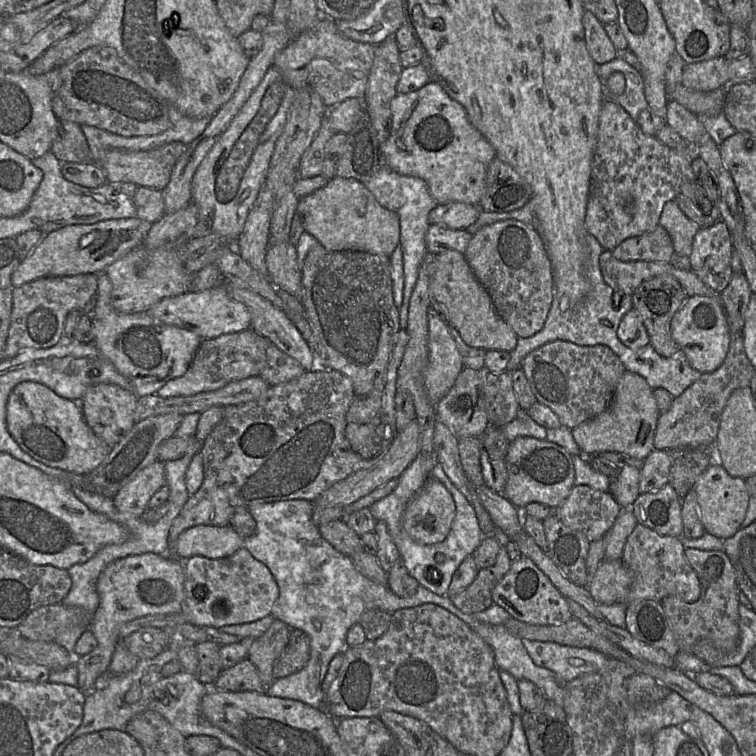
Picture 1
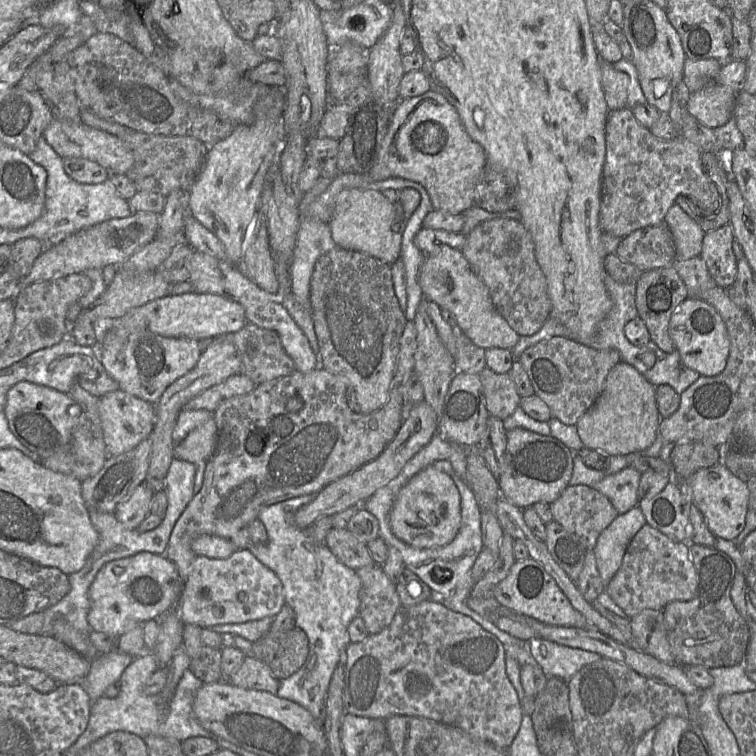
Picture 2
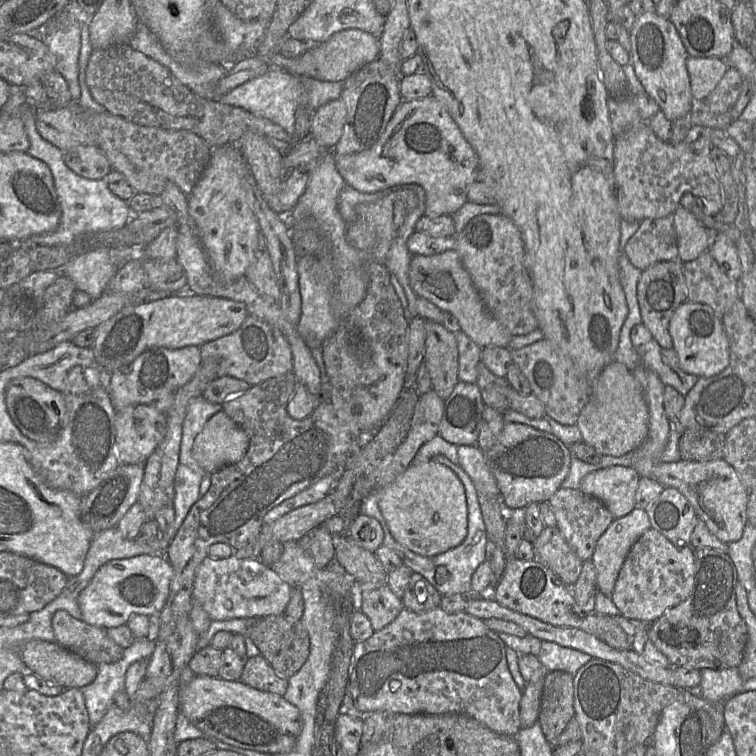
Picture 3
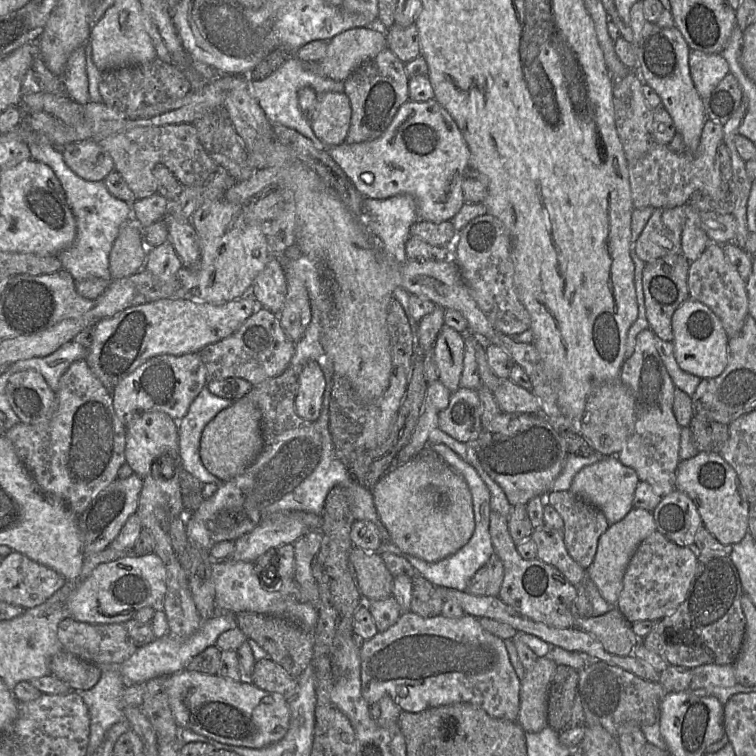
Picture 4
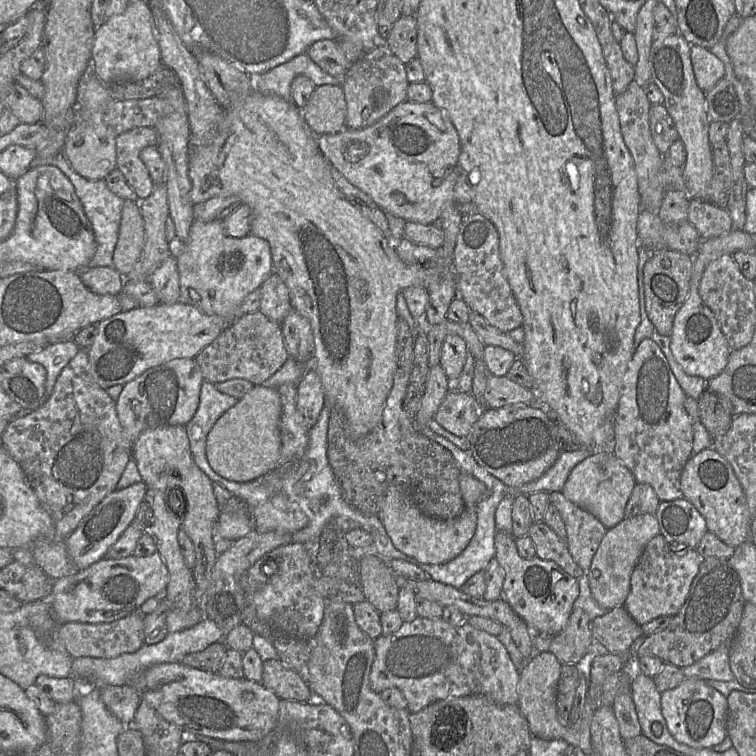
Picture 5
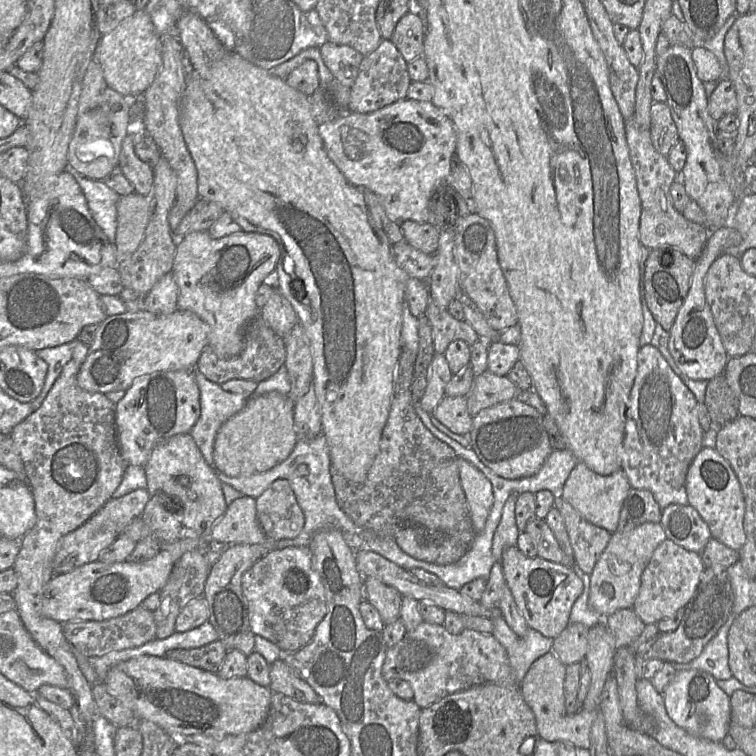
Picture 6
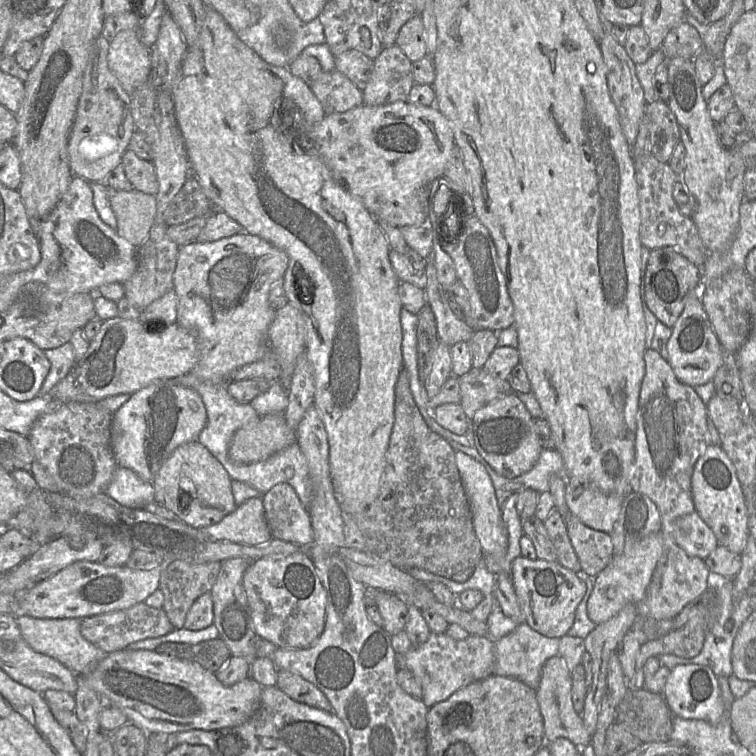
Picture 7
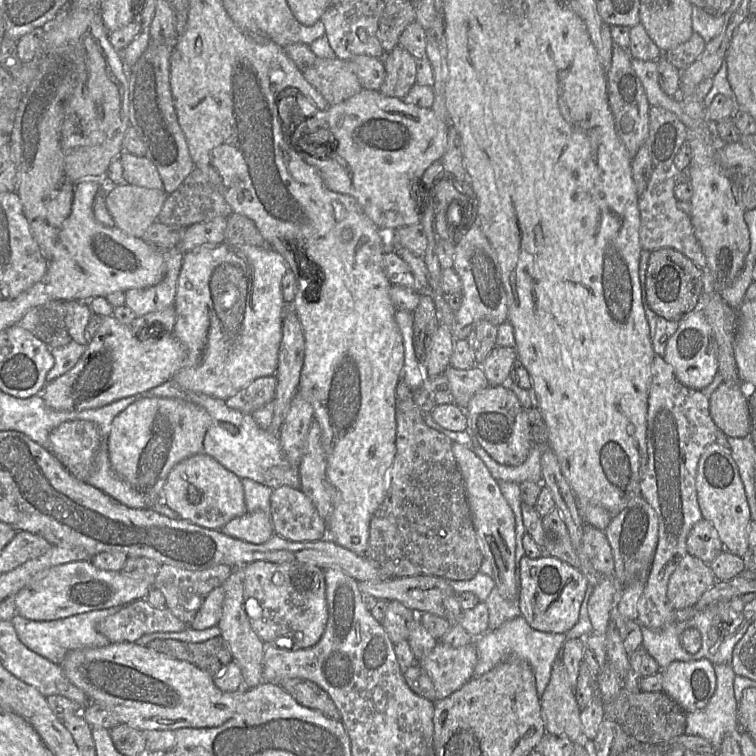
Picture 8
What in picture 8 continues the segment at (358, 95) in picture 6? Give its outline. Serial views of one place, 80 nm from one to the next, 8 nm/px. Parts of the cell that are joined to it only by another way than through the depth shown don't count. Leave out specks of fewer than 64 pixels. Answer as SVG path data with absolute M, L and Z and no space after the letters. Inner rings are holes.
M400 45L382 58L386 76L379 92L403 99L416 84L416 58Z

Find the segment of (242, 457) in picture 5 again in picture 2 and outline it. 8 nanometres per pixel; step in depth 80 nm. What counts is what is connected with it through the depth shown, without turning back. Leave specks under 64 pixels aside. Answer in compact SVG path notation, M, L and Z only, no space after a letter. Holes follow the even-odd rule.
M214 416L190 432L174 446L174 458L194 464L206 463L219 443Z

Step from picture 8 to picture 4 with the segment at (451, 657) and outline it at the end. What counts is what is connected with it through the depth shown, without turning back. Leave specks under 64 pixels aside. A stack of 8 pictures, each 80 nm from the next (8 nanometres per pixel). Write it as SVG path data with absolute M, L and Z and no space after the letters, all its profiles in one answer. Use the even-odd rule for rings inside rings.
M403 612L398 621L373 638L360 641L361 692L371 706L384 696L390 696L402 711L418 713L429 708L456 703L475 705L497 719L517 721L520 708L521 680L518 678L504 640L485 630L478 618L463 615L447 618L442 614L422 617Z

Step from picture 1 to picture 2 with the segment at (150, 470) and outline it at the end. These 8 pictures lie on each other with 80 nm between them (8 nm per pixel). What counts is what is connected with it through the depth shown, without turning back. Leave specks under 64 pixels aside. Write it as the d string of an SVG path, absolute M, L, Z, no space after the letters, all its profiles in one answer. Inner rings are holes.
M145 484L139 485L134 492L115 509L117 520L129 529L137 529L150 513L154 492Z

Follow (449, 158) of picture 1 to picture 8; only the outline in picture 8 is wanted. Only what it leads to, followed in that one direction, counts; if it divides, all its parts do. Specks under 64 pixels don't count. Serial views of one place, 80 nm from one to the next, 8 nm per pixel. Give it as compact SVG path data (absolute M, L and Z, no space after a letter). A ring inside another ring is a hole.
M361 89L361 91L354 95L353 97L349 98L348 100L340 103L340 104L337 104L337 105L334 105L334 106L330 106L328 109L326 110L322 110L322 111L319 111L316 112L315 114L311 114L309 115L309 117L299 117L299 124L301 126L301 134L302 133L311 133L311 136L312 136L312 139L311 139L311 143L308 143L308 142L302 142L302 151L298 148L298 146L296 146L294 144L294 141L293 140L290 140L290 135L291 135L291 131L292 131L292 127L293 127L293 122L291 123L291 121L287 121L287 119L285 119L284 123L283 123L283 128L285 130L285 133L286 135L288 136L289 138L289 141L291 144L293 144L294 148L297 150L297 152L300 154L300 156L310 165L314 166L320 173L322 179L323 179L323 182L325 184L325 186L330 189L331 191L334 191L334 192L337 192L337 193L340 193L340 194L344 194L344 195L348 195L348 196L351 196L353 197L357 203L359 204L359 206L362 208L363 212L373 221L373 223L383 232L383 233L393 233L394 231L396 231L397 229L399 228L402 228L402 227L406 227L406 226L412 226L412 225L415 225L415 224L418 224L421 222L421 216L422 216L422 212L421 210L419 209L419 205L421 204L422 206L424 206L424 202L423 202L423 196L425 194L425 189L422 188L421 186L419 186L419 183L421 185L421 177L423 176L423 174L425 173L425 171L436 161L438 160L441 160L445 154L445 151L446 151L446 148L447 148L447 137L448 137L448 132L449 132L449 123L441 120L436 114L435 112L432 110L432 108L420 108L414 104L406 104L402 99L399 99L399 98L396 98L396 97L388 97L388 96L385 96L383 94L381 94L379 91L377 90L369 90L369 89ZM325 130L329 130L331 135L332 135L332 142L330 144L326 144L324 142L324 140L322 139L315 139L313 137L320 137L320 134L325 131Z

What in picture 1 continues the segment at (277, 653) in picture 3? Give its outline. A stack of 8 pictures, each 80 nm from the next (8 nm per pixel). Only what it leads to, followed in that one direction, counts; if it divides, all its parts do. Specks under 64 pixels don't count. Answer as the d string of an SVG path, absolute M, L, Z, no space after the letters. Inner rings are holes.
M291 629L287 643L274 663L274 679L280 679L297 673L307 664L309 658L309 636L303 630Z

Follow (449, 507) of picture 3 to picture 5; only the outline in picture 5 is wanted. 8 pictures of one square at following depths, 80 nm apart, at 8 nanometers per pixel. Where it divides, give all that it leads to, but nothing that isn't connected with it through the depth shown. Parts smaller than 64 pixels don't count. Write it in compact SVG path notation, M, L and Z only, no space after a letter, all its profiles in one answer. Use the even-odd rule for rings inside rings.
M390 485L377 517L399 551L422 563L442 564L457 557L474 536L477 526L475 508L465 506L461 515L452 520L433 518L420 511L408 487Z

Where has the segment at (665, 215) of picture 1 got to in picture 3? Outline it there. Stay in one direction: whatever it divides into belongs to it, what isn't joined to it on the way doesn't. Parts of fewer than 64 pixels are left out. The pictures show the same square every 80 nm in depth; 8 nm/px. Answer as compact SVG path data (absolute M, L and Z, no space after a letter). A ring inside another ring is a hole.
M679 206L672 217L677 237L678 260L682 263L690 262L709 249L713 234L694 215Z

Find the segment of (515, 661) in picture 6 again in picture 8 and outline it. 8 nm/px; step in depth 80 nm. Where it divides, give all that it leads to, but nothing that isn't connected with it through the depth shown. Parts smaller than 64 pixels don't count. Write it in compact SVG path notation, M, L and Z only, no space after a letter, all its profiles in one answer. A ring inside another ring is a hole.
M520 615L503 623L498 629L487 631L482 636L476 638L477 664L474 669L474 677L487 673L508 659L522 659L533 670L537 695L540 699L549 683L552 666L557 659L560 659L560 652L566 640L565 634L534 630Z

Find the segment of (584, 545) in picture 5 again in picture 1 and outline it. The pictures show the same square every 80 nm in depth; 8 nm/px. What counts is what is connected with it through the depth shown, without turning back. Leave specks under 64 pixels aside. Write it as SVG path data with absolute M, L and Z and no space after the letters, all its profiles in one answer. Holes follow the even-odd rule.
M574 485L567 498L553 512L567 527L583 533L591 543L605 536L621 510L610 492L602 492L587 485Z

